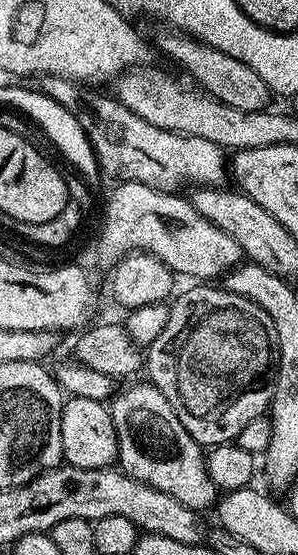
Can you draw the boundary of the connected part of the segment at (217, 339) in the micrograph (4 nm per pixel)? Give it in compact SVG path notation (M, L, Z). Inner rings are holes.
M201 282L193 287L197 288L187 289L169 304L167 326L163 326L159 338L147 345L143 368L146 373L149 371L148 383L155 385L163 398L171 402L179 422L183 422L187 434L191 434L197 444L227 444L236 441L252 419L264 417L270 411L279 362L275 322L271 322L271 314L267 314L263 306L251 302L251 298L228 292L223 286Z

